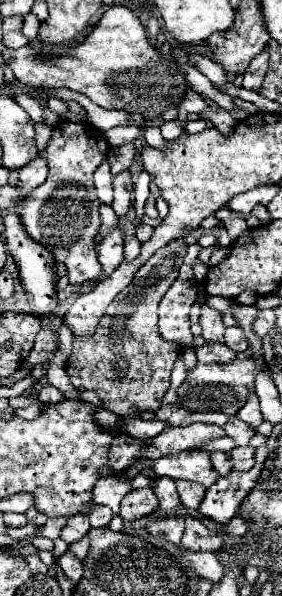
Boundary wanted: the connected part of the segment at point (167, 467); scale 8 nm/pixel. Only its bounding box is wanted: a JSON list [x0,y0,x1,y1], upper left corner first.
[142,453,218,489]

